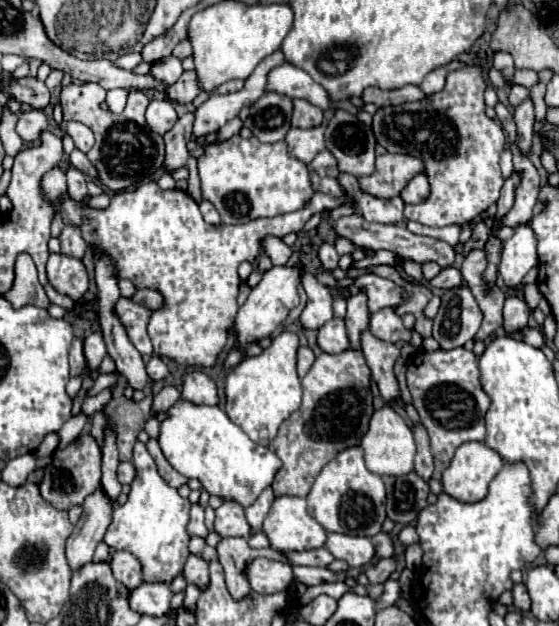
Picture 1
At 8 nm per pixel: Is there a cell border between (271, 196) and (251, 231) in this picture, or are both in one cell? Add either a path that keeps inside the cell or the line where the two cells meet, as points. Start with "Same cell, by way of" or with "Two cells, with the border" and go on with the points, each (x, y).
Two cells, with the border (221, 223), (229, 225), (246, 223), (258, 218), (274, 217), (278, 216), (278, 214), (295, 212), (302, 208), (315, 192)

